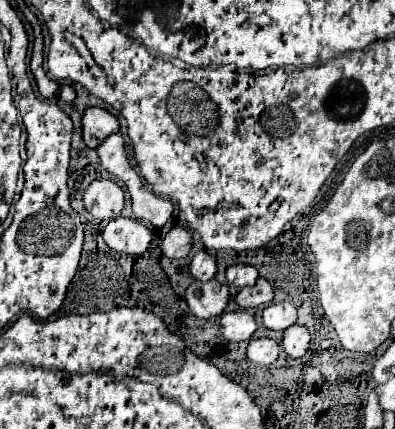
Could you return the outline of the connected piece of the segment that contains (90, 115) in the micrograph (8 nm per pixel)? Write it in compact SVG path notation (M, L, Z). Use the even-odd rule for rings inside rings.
M87 108L83 114L83 140L89 148L99 148L99 144L119 132L119 120L105 108Z

